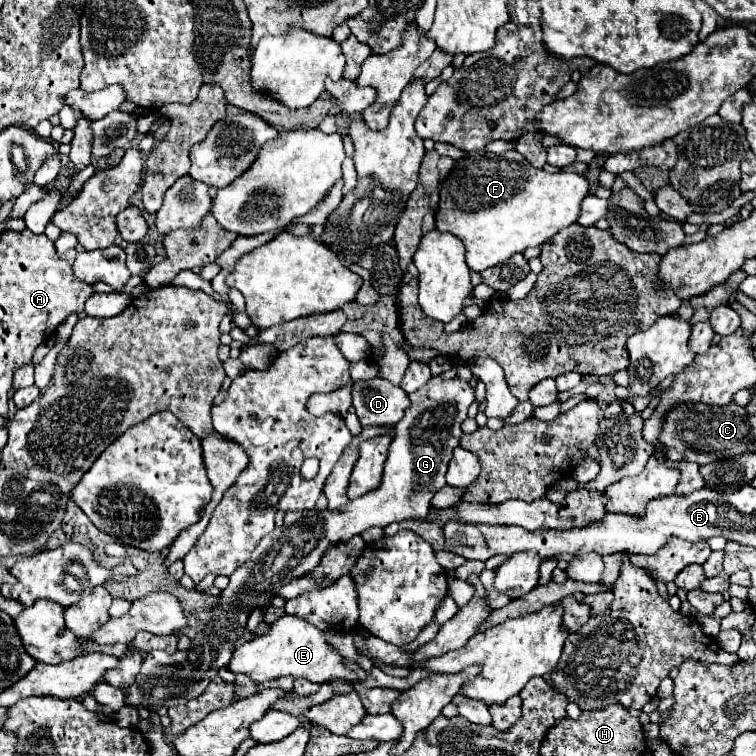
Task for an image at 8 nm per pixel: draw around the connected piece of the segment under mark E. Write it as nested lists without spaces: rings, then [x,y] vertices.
[[[284,614],[278,618],[266,634],[256,636],[254,640],[242,644],[234,650],[232,660],[228,662],[228,668],[236,672],[250,674],[254,682],[272,680],[278,676],[294,676],[294,678],[308,678],[312,682],[328,682],[332,678],[344,678],[344,680],[358,680],[358,674],[350,670],[344,664],[344,658],[340,652],[326,642],[326,632],[318,626],[310,624],[308,620],[292,614]]]

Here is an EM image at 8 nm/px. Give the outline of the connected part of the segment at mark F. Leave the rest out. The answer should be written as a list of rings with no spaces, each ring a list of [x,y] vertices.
[[[480,150],[478,154],[466,154],[456,160],[450,174],[442,180],[440,202],[436,210],[436,228],[460,238],[466,246],[466,264],[474,272],[482,272],[490,266],[502,264],[512,254],[524,248],[538,248],[562,228],[574,224],[580,216],[580,204],[588,196],[588,180],[576,172],[550,174],[544,168],[534,168],[520,152],[490,154]]]

